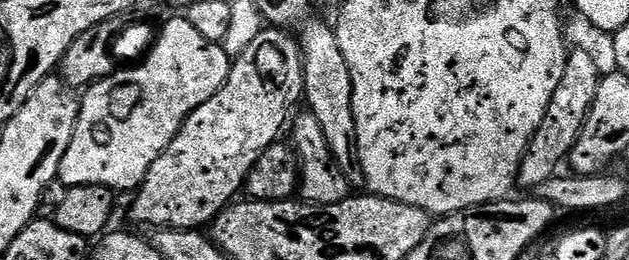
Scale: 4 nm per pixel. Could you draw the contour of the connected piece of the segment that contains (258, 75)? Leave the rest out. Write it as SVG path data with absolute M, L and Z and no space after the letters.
M273 27L263 28L263 33L258 33L246 46L242 49L239 57L233 58L230 74L224 83L224 87L220 87L220 91L216 91L216 95L212 95L212 99L208 99L208 103L204 103L200 107L196 107L196 111L192 111L192 115L188 115L188 119L182 125L181 131L176 135L176 139L172 139L172 143L168 143L168 147L160 155L160 159L156 159L156 163L152 163L152 167L148 171L146 181L133 194L134 202L130 205L130 217L138 225L150 225L154 229L202 229L209 226L218 214L231 204L237 198L237 193L243 192L246 184L246 176L252 171L252 167L256 163L256 159L260 159L260 155L264 155L264 151L268 151L270 145L275 144L279 140L278 137L282 133L282 128L291 120L290 112L294 109L294 104L301 102L304 97L304 67L302 66L302 49L299 47L297 40L287 30L276 29Z

